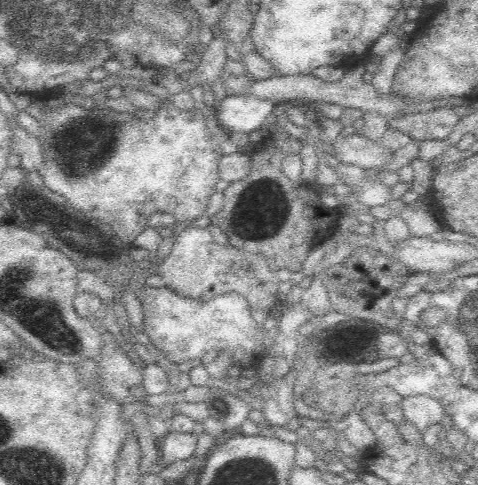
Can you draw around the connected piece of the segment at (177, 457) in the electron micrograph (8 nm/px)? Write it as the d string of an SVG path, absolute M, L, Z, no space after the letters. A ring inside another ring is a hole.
M170 431L158 442L159 465L162 468L169 467L179 461L190 460L194 455L198 435L194 432L183 433Z

